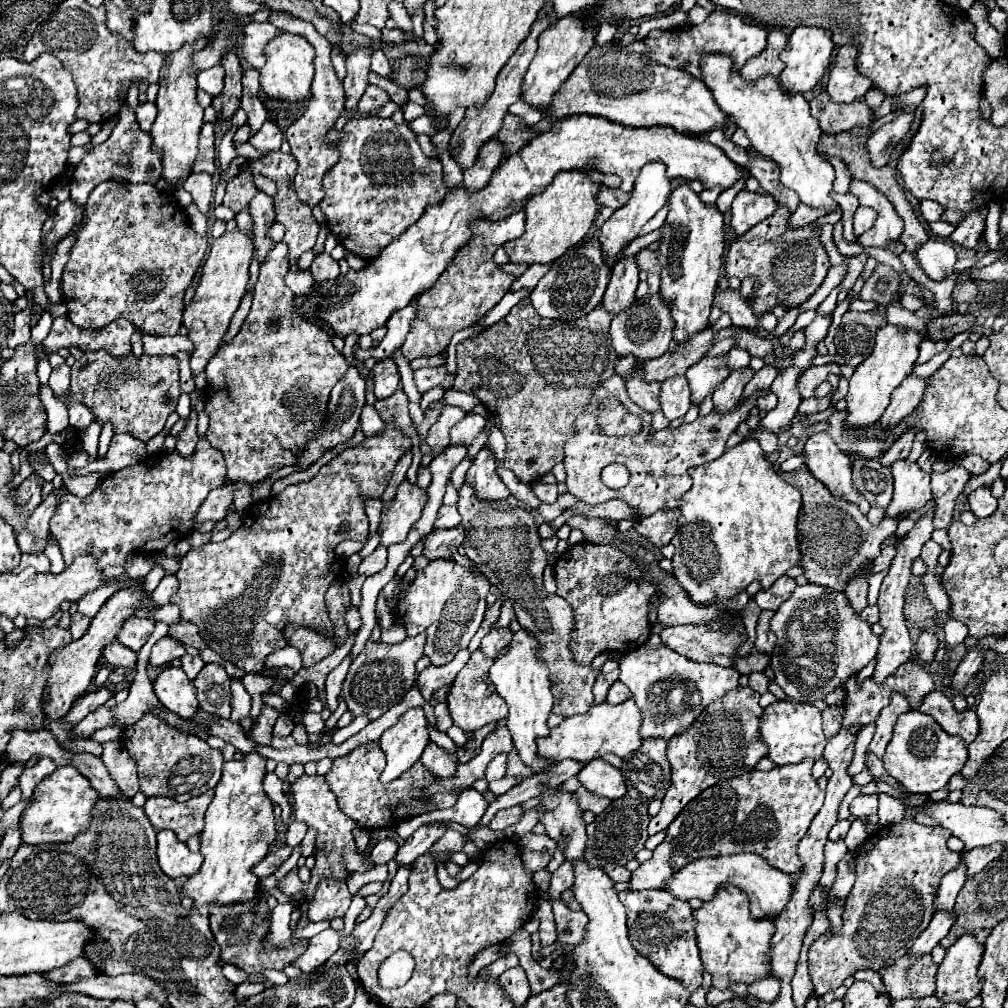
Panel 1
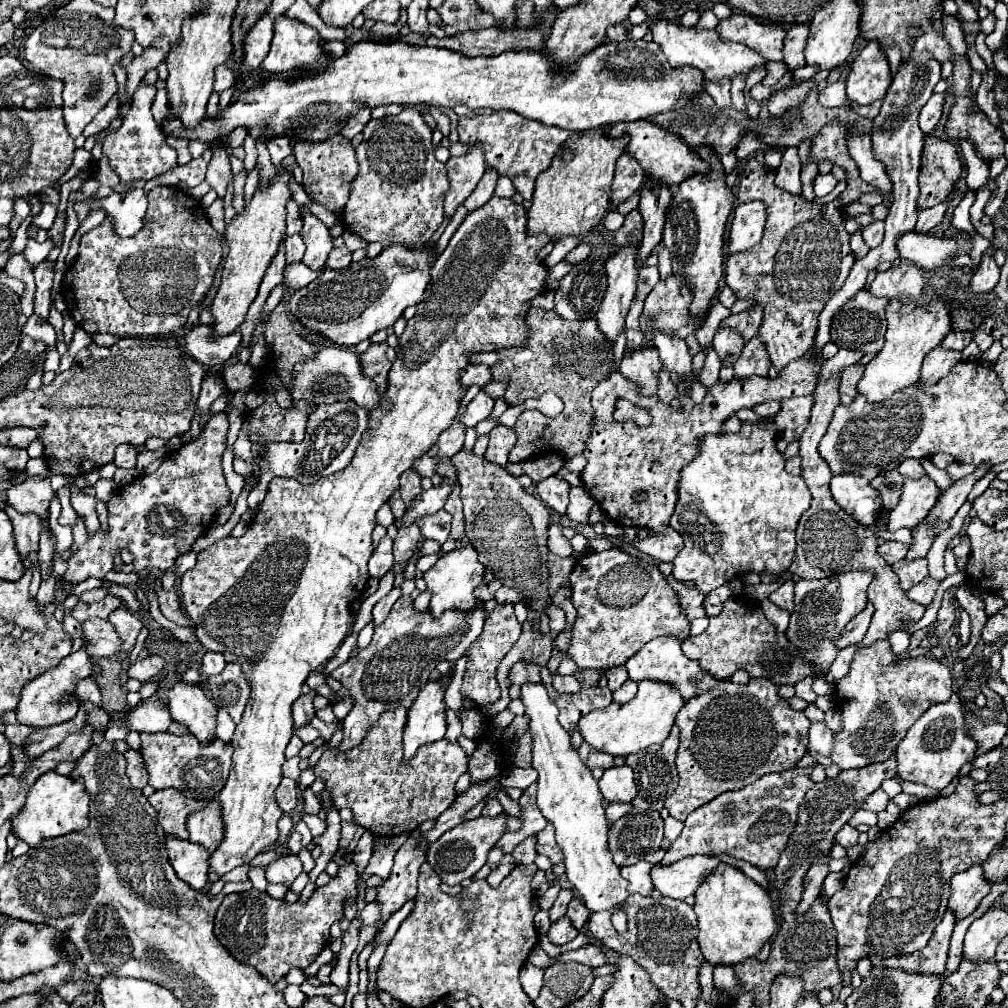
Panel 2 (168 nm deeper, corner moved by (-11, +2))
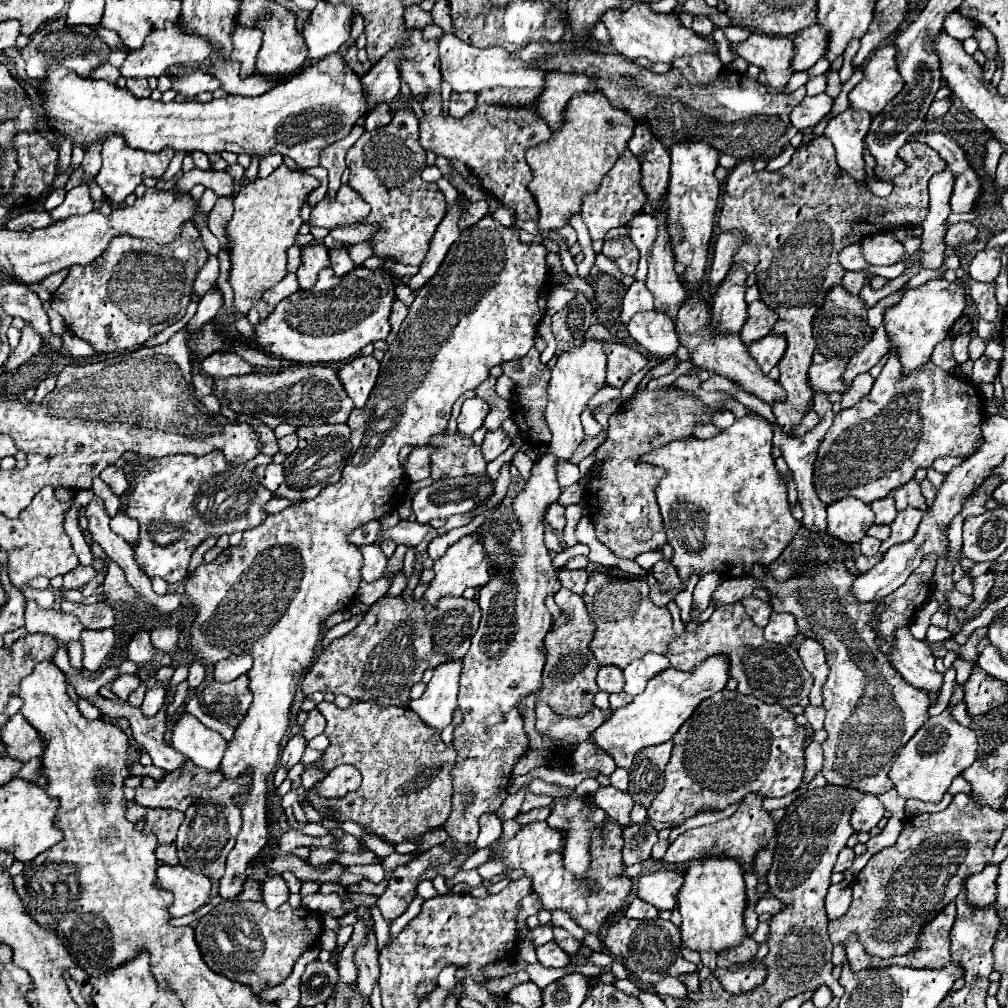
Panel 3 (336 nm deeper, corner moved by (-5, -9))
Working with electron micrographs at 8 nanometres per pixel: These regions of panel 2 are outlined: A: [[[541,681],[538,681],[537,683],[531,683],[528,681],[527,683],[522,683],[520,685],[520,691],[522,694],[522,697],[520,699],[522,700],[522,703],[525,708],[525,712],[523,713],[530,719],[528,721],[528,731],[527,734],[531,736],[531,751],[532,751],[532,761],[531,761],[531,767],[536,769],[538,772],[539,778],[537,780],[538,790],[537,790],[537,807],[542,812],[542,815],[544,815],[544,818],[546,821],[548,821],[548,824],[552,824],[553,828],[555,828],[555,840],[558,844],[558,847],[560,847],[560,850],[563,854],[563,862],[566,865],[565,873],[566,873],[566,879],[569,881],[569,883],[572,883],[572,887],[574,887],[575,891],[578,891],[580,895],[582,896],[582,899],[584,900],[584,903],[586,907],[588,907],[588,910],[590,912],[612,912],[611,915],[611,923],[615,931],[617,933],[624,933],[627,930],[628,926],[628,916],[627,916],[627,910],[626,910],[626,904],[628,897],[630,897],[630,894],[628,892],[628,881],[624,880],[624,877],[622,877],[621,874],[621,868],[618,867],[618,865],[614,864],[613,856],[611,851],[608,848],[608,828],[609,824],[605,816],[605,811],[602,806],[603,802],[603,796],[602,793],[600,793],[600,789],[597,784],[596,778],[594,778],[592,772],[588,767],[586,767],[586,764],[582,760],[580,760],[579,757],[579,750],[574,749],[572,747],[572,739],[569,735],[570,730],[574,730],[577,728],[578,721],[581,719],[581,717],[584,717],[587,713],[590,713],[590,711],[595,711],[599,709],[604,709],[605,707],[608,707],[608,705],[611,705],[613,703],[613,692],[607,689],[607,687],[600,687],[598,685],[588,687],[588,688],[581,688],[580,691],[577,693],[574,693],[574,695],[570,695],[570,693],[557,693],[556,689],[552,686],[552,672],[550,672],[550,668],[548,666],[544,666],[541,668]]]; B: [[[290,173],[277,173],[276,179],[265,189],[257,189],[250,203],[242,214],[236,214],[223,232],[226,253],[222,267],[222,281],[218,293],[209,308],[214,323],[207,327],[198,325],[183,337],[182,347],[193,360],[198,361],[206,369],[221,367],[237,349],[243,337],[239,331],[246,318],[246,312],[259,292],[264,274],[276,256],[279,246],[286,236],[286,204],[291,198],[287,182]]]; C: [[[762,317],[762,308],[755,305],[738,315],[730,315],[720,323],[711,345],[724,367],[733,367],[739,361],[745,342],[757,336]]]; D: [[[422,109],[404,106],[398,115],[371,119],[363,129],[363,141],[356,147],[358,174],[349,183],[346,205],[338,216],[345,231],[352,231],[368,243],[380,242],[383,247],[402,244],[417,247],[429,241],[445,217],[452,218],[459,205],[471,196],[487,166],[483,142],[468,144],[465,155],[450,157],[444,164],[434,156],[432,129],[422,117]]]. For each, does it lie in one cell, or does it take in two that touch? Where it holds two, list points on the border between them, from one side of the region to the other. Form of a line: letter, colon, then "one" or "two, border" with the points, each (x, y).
A: two, border (541, 681), (550, 698), (557, 706), (557, 720), (559, 724), (568, 731)
B: two, border (209, 326), (209, 329), (215, 335), (227, 335), (236, 329), (238, 330)
C: two, border (720, 328), (723, 327), (735, 332), (745, 341)
D: two, border (445, 164), (447, 177), (450, 180), (450, 188), (443, 201), (443, 213), (445, 216)

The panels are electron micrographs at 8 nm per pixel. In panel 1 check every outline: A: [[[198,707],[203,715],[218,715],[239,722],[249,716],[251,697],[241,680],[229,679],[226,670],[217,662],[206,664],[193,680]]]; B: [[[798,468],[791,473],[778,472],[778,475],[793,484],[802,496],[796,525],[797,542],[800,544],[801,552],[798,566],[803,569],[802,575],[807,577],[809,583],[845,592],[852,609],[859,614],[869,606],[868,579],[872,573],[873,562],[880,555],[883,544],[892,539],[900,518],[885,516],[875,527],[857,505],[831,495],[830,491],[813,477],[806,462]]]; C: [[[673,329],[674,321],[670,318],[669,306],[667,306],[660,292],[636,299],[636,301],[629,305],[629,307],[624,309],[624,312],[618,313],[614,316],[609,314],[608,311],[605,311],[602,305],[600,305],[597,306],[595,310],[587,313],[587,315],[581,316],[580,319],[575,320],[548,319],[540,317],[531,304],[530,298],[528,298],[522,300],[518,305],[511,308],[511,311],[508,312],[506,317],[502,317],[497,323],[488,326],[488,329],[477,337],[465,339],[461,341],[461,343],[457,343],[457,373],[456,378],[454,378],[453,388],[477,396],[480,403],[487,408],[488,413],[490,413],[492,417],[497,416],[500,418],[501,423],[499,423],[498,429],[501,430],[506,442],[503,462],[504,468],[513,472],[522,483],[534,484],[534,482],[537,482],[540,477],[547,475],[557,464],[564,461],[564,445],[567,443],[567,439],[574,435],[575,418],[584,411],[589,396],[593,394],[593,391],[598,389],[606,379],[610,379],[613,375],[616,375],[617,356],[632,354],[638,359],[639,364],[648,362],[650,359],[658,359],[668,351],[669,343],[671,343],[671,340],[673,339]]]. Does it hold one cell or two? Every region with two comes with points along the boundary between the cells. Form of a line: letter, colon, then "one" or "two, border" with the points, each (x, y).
A: two, border (232, 680), (230, 683), (230, 718)
B: two, border (871, 567), (867, 566), (861, 570), (846, 585), (844, 591)
C: two, border (612, 316), (609, 323), (609, 339), (614, 351), (618, 355)

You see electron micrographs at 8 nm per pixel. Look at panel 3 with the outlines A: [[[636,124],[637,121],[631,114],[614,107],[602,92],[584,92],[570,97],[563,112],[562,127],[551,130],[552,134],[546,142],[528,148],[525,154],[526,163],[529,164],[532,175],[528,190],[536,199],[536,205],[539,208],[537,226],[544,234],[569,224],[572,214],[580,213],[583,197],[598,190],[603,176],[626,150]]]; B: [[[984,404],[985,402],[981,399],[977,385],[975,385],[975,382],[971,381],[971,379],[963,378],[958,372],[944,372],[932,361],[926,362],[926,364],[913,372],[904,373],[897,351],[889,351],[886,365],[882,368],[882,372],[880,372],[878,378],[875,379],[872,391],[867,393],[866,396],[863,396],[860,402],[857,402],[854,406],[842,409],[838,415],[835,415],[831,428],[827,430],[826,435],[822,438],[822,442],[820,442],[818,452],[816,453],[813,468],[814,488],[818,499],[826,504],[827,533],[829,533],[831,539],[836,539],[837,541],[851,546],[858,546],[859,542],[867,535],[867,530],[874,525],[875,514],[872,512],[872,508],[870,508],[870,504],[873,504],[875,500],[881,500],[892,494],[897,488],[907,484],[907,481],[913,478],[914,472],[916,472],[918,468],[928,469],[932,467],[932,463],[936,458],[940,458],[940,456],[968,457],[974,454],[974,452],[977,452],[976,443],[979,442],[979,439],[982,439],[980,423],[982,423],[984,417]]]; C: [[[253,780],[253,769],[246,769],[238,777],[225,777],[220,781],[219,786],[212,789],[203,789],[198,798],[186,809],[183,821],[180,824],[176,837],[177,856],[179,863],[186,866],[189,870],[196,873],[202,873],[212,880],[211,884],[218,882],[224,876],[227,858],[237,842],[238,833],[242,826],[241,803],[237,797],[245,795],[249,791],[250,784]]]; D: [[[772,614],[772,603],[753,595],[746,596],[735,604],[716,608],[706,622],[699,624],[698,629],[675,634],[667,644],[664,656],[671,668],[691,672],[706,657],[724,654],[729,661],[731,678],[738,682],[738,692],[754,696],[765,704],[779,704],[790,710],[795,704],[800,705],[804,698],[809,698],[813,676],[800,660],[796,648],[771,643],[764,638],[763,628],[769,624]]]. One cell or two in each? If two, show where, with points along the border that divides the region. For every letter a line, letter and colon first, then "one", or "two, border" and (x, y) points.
A: one
B: two, border (869, 505), (861, 499), (847, 496), (834, 501), (827, 507)
C: one
D: two, border (741, 601), (741, 606), (747, 615), (762, 628)

